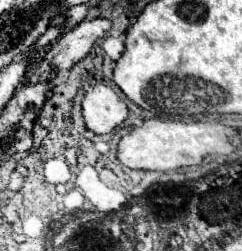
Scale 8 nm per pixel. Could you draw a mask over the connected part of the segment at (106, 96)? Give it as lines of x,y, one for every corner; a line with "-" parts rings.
96,84
84,94
82,110
86,128
94,134
110,134
128,118
124,100
106,84

